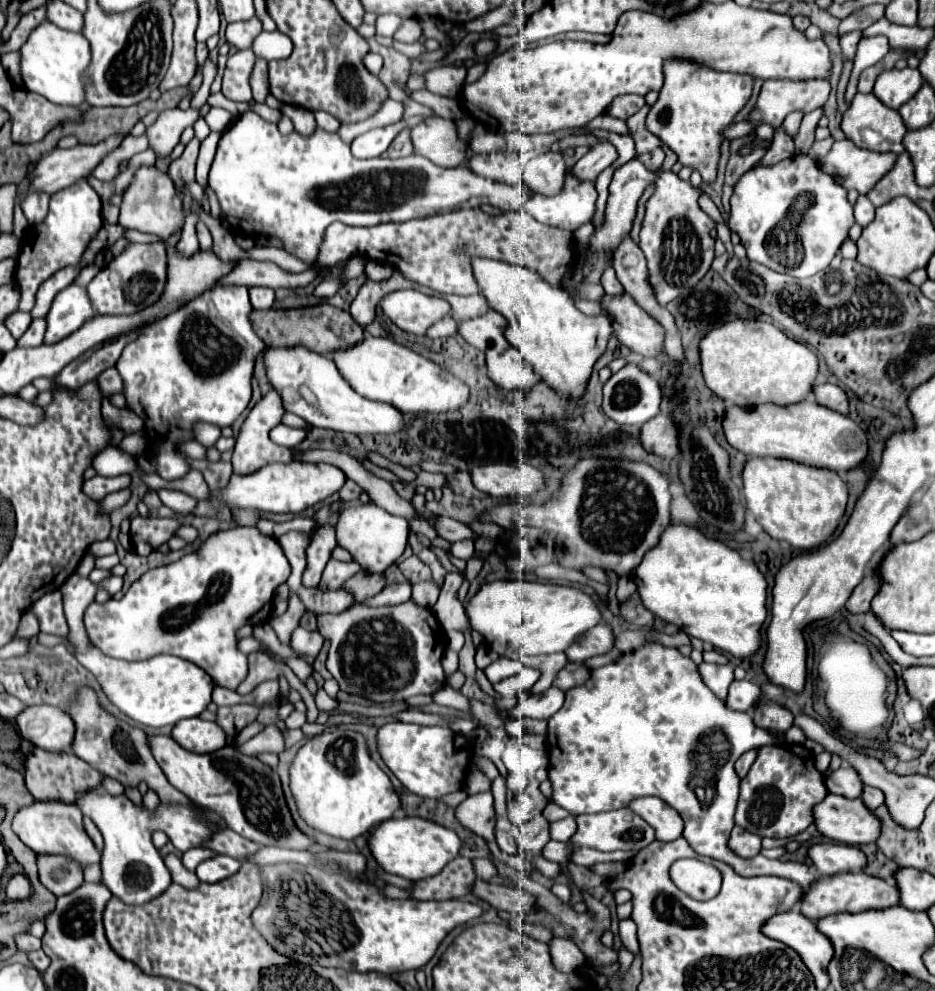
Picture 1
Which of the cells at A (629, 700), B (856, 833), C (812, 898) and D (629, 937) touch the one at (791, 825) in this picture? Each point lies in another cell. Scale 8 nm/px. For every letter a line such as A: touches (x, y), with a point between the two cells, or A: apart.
A: touches (736, 801)
B: touches (815, 807)
C: apart
D: apart

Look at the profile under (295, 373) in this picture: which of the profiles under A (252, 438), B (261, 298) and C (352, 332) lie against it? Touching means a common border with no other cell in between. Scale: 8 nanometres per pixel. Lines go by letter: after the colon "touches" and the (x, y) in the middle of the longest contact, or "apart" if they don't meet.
A: touches (280, 397)
B: apart
C: touches (300, 347)

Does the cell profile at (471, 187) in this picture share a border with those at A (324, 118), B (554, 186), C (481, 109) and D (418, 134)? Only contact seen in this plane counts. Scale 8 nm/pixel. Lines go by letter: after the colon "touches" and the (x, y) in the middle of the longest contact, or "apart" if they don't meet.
A: touches (326, 130)
B: touches (547, 195)
C: apart
D: touches (436, 163)

